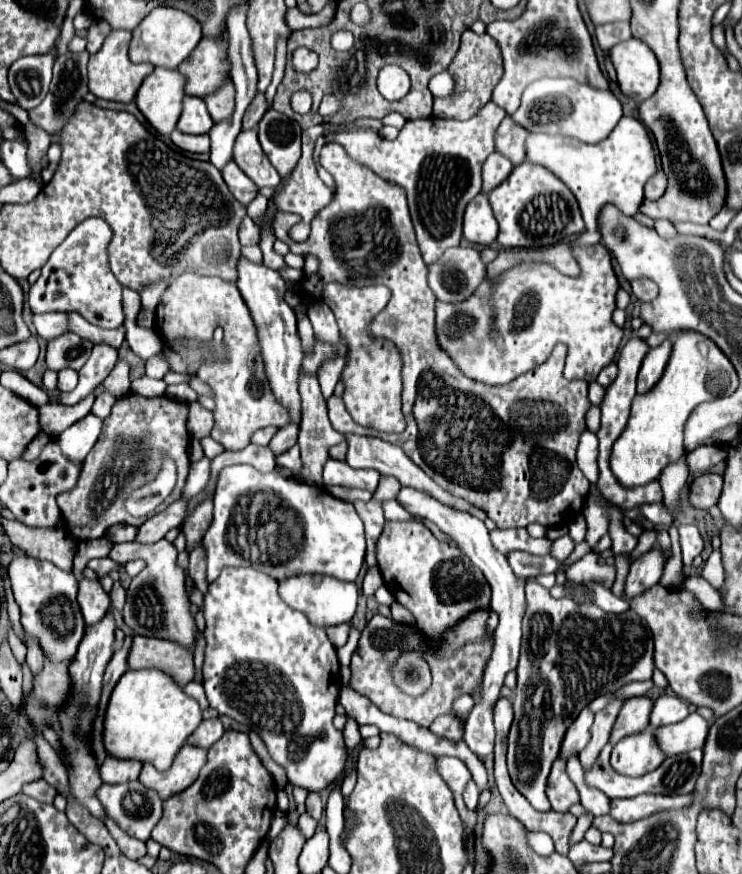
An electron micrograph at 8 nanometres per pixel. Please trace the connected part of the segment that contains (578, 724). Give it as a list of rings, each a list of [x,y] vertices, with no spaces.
[[[584,708],[574,724],[570,726],[570,732],[566,732],[566,740],[562,742],[562,756],[568,758],[570,754],[578,754],[590,740],[590,726],[594,724],[594,712],[590,708]]]

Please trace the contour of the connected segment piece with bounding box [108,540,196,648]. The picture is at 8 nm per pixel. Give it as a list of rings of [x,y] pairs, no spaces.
[[[158,540],[154,544],[142,542],[126,542],[114,544],[110,550],[110,558],[118,564],[126,564],[128,560],[142,558],[146,560],[146,568],[132,578],[132,584],[126,592],[126,606],[124,606],[124,622],[130,626],[134,634],[142,636],[158,636],[166,640],[174,640],[192,648],[196,638],[196,624],[190,616],[190,600],[184,588],[184,570],[176,566],[176,550],[172,542]]]

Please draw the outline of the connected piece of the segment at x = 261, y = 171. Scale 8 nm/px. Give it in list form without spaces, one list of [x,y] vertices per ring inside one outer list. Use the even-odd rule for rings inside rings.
[[[254,128],[242,130],[242,134],[238,136],[236,146],[234,146],[234,162],[248,178],[256,182],[258,188],[262,186],[274,188],[280,182],[280,174],[274,170],[274,166],[262,152],[258,134]]]

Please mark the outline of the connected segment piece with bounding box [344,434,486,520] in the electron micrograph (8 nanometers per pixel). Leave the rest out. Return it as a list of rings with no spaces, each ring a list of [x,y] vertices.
[[[344,434],[346,438],[346,444],[348,444],[348,454],[346,454],[346,462],[352,466],[352,468],[374,468],[382,474],[390,474],[390,476],[396,476],[400,480],[402,486],[410,486],[410,488],[416,488],[416,490],[426,490],[430,492],[434,498],[438,498],[440,502],[444,504],[450,504],[450,506],[458,506],[462,510],[468,510],[472,512],[474,516],[478,516],[480,520],[486,520],[486,514],[466,502],[462,502],[460,498],[456,496],[450,496],[448,492],[444,492],[442,488],[438,488],[436,482],[432,482],[416,464],[412,464],[412,460],[404,454],[404,450],[400,446],[394,446],[390,442],[384,442],[380,438],[374,438],[374,436],[356,436],[356,434]]]

